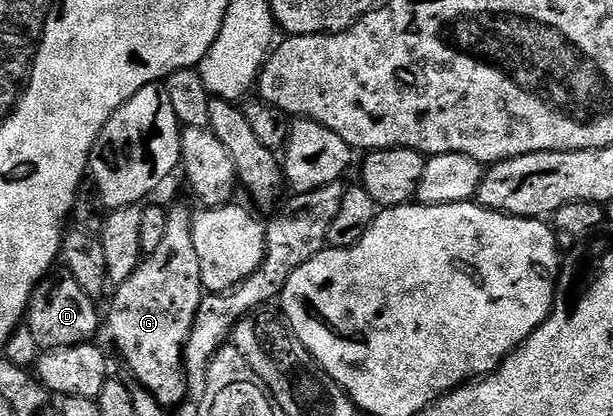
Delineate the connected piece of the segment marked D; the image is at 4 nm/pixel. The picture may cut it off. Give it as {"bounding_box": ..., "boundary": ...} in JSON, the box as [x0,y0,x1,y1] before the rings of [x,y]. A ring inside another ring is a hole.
{"bounding_box":[24,271,100,350],"boundary":[[[51,271],[32,291],[24,324],[31,329],[39,350],[85,345],[95,340],[98,329],[100,333],[100,313],[98,317],[98,309],[94,305],[97,305],[95,298],[89,297],[70,273]]]}

